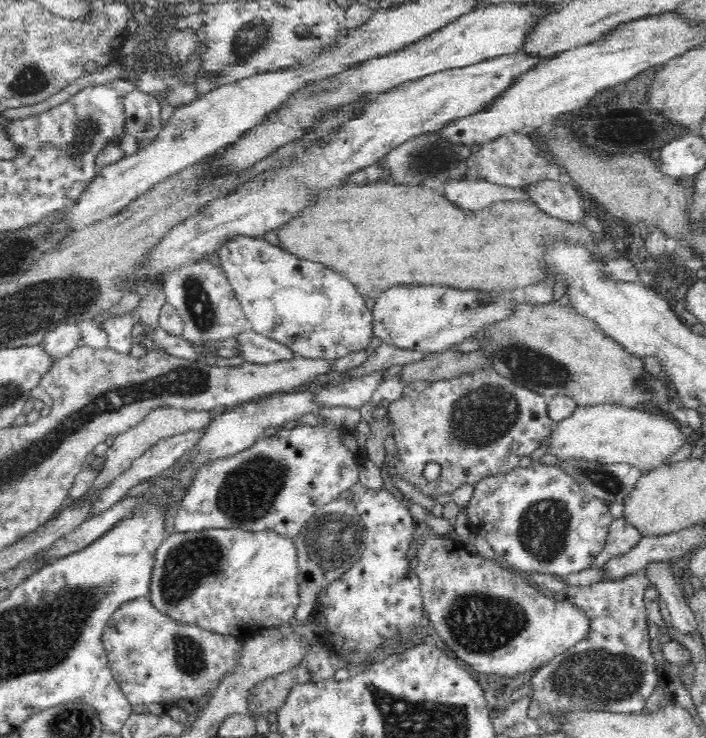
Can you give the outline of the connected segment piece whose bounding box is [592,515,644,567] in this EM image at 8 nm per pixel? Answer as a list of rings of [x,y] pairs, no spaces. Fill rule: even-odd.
[[[624,515],[614,519],[609,528],[606,546],[602,550],[601,555],[594,560],[592,567],[606,565],[612,558],[628,554],[642,540],[643,536],[642,530],[638,529]]]

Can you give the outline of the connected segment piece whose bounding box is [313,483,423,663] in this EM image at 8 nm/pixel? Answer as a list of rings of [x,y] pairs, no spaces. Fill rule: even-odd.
[[[358,483],[352,490],[354,504],[360,511],[360,518],[366,527],[366,546],[358,559],[340,578],[337,578],[320,592],[313,613],[320,614],[322,623],[333,628],[335,636],[344,636],[346,643],[341,652],[354,663],[362,660],[370,648],[374,648],[387,637],[394,636],[396,631],[406,631],[410,623],[420,623],[422,620],[423,600],[419,589],[419,580],[408,567],[406,554],[410,545],[410,530],[413,518],[408,510],[409,505],[398,500],[390,490],[368,490]]]

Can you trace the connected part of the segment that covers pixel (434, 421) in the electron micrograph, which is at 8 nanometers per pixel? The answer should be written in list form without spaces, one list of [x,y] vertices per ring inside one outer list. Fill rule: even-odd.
[[[484,368],[470,369],[470,372],[444,380],[422,380],[406,386],[403,396],[388,407],[388,415],[398,423],[394,432],[398,456],[392,458],[389,474],[400,474],[413,486],[420,485],[420,490],[437,497],[439,494],[452,493],[462,484],[474,484],[477,480],[498,473],[510,472],[520,467],[520,460],[531,456],[553,432],[556,422],[550,417],[546,395],[516,385],[500,374],[486,371]],[[428,463],[440,466],[440,475],[434,480],[424,477]]]

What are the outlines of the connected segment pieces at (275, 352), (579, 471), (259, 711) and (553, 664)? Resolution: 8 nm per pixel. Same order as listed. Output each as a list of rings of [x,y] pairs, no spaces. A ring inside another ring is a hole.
[[[253,330],[237,339],[243,344],[241,356],[244,357],[245,362],[270,364],[279,361],[291,362],[301,358],[290,346]]]
[[[559,458],[556,467],[581,484],[587,493],[609,504],[625,503],[644,474],[624,462],[601,464],[596,459],[584,458]]]
[[[305,663],[284,674],[278,674],[273,679],[264,680],[250,690],[247,698],[247,712],[256,718],[266,720],[270,714],[281,710],[289,699],[290,692],[298,684],[302,686],[308,682],[309,674]]]
[[[640,570],[622,579],[596,582],[590,586],[571,585],[568,592],[556,593],[557,598],[569,598],[590,613],[592,630],[582,643],[556,656],[533,674],[534,695],[531,698],[542,700],[552,708],[646,711],[650,698],[661,687],[664,678],[654,661],[648,633],[644,606],[646,586],[650,583]]]

